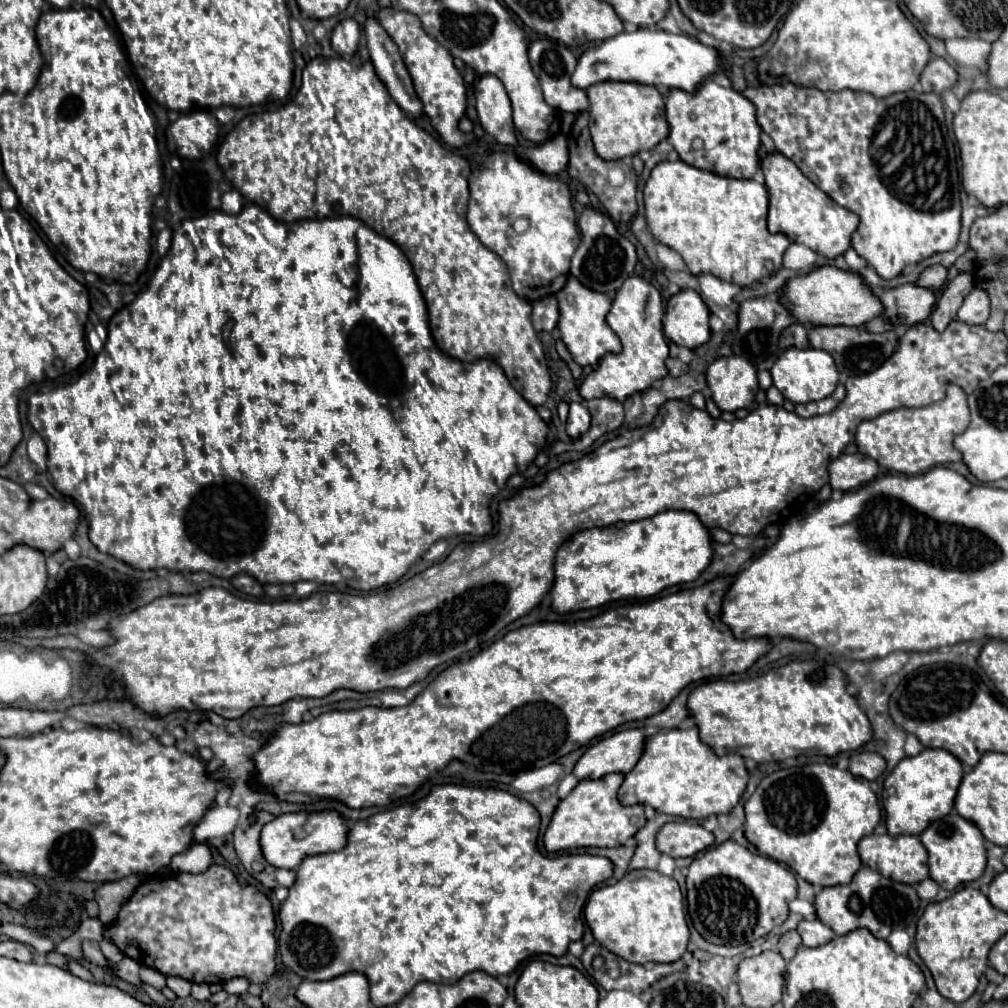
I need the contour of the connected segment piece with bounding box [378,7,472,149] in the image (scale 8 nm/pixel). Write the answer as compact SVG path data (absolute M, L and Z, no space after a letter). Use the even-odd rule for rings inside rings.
M392 7L380 9L378 21L388 31L392 41L398 45L400 55L406 63L406 69L414 81L414 89L424 105L424 113L432 121L432 127L440 133L446 145L456 147L456 149L464 147L468 141L472 141L472 135L468 137L468 133L460 131L460 125L458 125L466 113L466 87L464 87L462 75L454 67L454 59L448 53L448 49L438 45L438 41L434 41L422 29L422 23L418 21L418 17L414 17L408 11L394 11Z

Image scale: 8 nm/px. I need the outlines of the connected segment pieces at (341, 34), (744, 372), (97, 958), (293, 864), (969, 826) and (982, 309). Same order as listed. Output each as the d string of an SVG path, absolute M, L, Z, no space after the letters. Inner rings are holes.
M354 19L340 21L332 31L332 49L342 57L352 57L360 43L360 25Z
M718 357L706 369L706 383L712 401L722 411L738 411L748 407L758 393L756 369L742 357Z
M82 941L82 951L84 951L86 959L88 959L90 963L94 963L94 965L104 967L104 963L108 961L108 959L102 955L102 951L100 951L100 947L98 947L96 941Z
M322 809L312 813L284 813L262 829L262 853L274 867L298 869L304 857L340 851L348 841L348 823L336 809Z
M952 809L946 817L932 821L930 827L920 835L920 841L924 843L930 859L930 877L948 891L958 889L966 881L978 879L986 869L986 849L984 849L984 837L980 829L972 823L960 817L956 809Z
M978 287L966 295L962 307L958 309L958 319L970 325L984 325L988 315L990 315L990 299Z

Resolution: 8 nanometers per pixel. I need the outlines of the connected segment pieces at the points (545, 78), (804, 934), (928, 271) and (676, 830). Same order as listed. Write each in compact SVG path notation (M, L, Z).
M536 39L536 41L530 43L528 57L530 57L532 71L536 73L536 77L540 81L544 99L546 99L546 103L550 107L554 107L554 109L558 109L562 113L580 113L580 111L588 109L588 95L586 95L586 91L574 87L572 81L570 81L578 61L576 61L574 53L564 43L554 41L554 39Z
M818 919L800 921L796 931L802 937L804 947L820 947L820 945L826 945L828 941L832 941L836 937L836 933L830 927L826 927L822 921L818 921Z
M930 265L920 273L916 285L924 287L924 289L930 289L930 291L940 291L944 287L946 279L948 279L948 269L946 267Z
M666 823L656 837L660 853L670 857L694 857L696 853L714 845L714 835L702 825L694 823Z

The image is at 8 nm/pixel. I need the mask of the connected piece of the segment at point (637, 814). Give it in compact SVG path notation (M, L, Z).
M610 773L602 779L582 779L574 787L574 791L558 803L554 817L544 833L546 851L554 853L574 847L618 847L624 845L626 839L636 835L636 831L646 823L644 805L626 807L618 801L616 793L622 781L622 773Z

